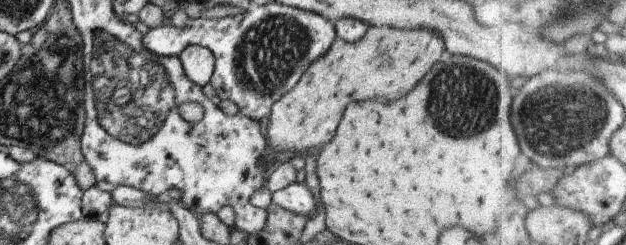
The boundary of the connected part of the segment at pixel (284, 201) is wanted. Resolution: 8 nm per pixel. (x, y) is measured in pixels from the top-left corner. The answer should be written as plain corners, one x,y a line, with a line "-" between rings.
296,181
271,194
270,203
307,219
317,215
314,195
303,183

